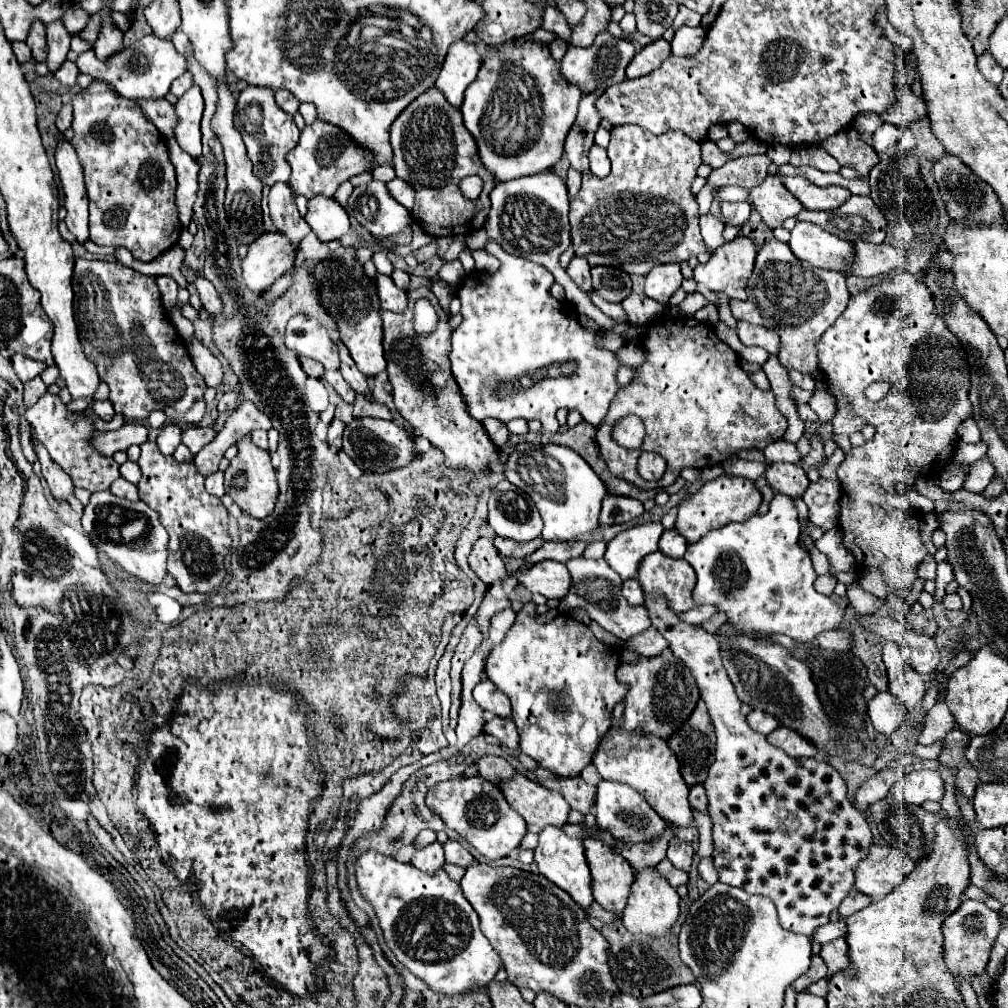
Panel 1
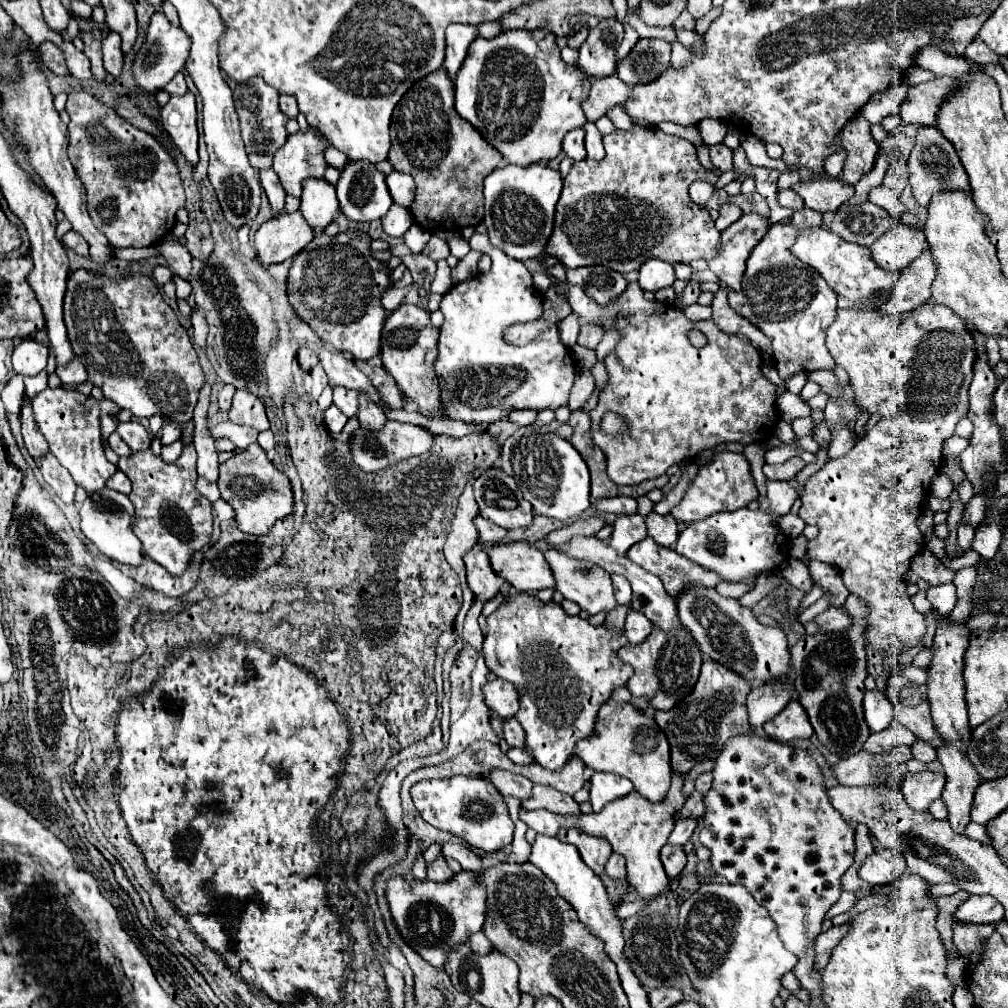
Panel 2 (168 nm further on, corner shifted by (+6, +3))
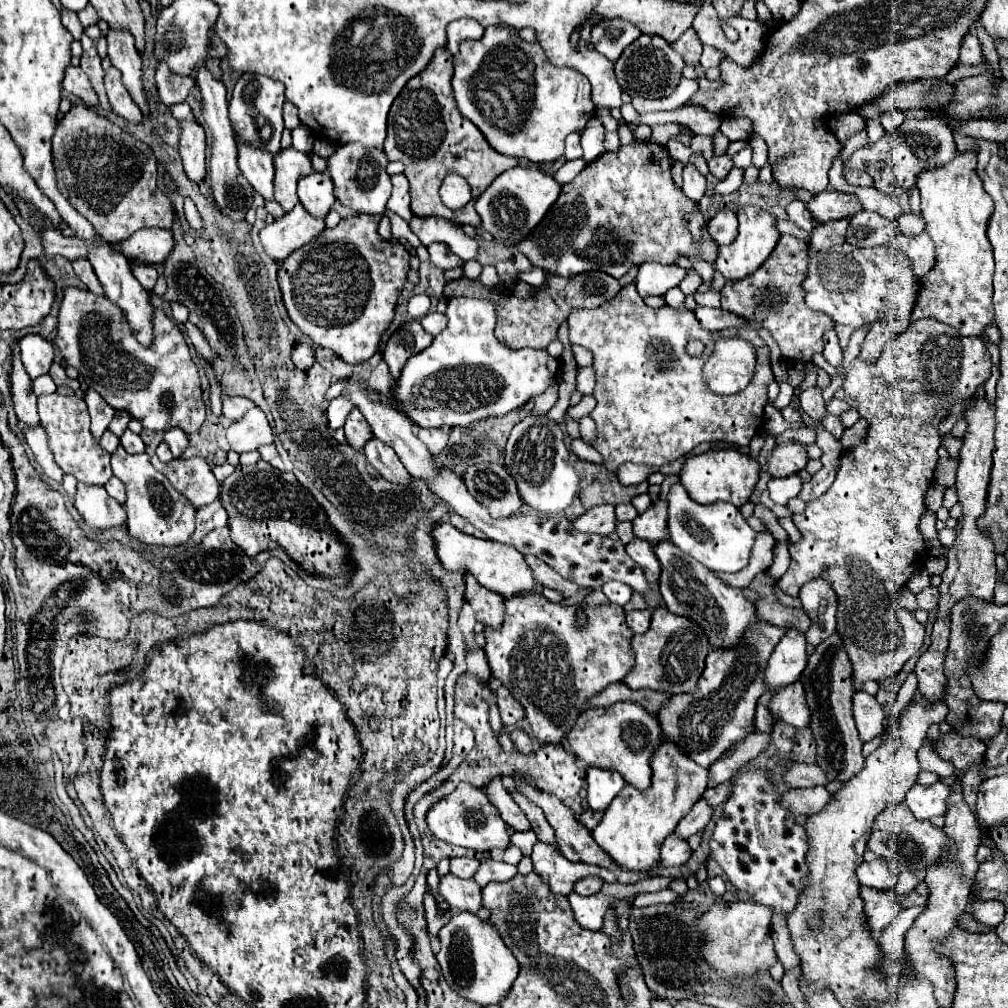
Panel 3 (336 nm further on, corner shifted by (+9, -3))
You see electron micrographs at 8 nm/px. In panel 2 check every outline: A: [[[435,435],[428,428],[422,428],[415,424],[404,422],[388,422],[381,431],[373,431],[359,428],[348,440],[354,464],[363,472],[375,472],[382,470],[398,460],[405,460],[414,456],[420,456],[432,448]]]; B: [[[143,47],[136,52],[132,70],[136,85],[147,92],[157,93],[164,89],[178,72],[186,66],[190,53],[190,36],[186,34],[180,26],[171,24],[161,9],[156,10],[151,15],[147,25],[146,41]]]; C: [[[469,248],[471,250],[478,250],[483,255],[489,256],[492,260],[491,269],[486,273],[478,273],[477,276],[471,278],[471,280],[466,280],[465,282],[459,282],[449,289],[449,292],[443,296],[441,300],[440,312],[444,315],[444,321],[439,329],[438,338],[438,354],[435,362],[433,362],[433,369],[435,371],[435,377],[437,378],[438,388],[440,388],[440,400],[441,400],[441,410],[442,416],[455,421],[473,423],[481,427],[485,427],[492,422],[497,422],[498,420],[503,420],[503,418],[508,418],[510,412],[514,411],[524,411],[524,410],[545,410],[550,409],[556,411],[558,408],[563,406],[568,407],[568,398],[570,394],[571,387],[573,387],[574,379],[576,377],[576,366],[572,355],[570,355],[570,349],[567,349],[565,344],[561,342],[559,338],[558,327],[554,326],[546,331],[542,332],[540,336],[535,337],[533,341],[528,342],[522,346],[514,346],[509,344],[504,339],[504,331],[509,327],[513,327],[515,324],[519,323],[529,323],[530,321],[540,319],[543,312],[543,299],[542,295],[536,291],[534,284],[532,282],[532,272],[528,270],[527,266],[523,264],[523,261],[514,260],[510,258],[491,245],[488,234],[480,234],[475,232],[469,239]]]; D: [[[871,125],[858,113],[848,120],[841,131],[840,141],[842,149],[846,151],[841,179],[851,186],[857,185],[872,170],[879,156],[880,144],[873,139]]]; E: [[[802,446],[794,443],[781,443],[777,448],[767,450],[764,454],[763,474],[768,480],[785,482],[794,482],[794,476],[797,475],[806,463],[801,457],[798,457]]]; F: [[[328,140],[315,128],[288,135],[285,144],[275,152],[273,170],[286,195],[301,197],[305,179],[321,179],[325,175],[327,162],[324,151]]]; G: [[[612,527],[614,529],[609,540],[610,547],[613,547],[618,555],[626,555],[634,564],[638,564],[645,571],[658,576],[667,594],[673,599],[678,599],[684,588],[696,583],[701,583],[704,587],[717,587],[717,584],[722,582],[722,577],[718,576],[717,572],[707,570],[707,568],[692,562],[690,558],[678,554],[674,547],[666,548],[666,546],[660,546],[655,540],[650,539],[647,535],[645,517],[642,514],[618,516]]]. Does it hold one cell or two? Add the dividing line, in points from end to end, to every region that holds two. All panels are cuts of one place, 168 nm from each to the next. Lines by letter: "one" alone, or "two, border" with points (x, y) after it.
A: one
B: one
C: one
D: one
E: two, border (797, 457), (792, 456), (781, 462), (766, 463)
F: one
G: two, border (647, 536), (642, 540), (638, 540), (626, 554)

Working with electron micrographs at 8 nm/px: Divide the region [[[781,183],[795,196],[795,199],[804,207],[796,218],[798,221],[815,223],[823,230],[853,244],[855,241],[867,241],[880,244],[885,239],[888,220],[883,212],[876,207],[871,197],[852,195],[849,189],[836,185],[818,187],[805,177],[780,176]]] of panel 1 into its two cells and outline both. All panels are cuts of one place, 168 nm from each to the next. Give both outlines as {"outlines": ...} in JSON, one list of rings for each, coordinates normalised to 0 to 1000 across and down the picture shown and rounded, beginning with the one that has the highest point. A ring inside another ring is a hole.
{"outlines":[[[[774,175],[775,182],[803,209],[822,209],[836,203],[844,192],[842,188],[829,184],[812,186],[799,176]]],[[[845,192],[829,207],[803,209],[797,206],[790,216],[792,219],[809,221],[816,228],[845,242],[848,239],[876,241],[882,221],[864,195]]]]}

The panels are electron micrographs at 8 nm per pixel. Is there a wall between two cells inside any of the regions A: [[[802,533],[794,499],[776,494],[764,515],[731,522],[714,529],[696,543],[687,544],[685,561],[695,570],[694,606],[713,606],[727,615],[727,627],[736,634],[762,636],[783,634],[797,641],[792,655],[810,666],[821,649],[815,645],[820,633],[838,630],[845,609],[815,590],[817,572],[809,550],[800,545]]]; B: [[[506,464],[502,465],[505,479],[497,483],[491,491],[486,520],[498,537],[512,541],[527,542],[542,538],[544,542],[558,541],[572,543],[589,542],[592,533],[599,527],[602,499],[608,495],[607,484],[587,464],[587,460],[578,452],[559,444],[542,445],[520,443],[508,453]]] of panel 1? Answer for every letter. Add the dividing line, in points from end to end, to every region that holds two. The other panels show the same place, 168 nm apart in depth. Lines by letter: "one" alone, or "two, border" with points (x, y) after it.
A: one
B: two, border (505, 478), (524, 490), (533, 500), (543, 523), (542, 537)

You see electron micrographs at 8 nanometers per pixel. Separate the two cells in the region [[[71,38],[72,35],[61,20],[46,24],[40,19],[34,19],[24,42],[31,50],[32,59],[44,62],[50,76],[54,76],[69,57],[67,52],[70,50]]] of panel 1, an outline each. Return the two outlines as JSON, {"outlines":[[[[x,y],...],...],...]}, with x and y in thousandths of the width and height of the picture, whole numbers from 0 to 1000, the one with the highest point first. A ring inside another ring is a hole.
{"outlines":[[[[34,19],[24,42],[29,46],[34,61],[45,62],[47,56],[46,23],[40,19]]],[[[61,20],[46,24],[47,56],[44,63],[49,68],[50,75],[54,75],[68,57],[66,52],[69,50],[70,38],[71,35]]]]}

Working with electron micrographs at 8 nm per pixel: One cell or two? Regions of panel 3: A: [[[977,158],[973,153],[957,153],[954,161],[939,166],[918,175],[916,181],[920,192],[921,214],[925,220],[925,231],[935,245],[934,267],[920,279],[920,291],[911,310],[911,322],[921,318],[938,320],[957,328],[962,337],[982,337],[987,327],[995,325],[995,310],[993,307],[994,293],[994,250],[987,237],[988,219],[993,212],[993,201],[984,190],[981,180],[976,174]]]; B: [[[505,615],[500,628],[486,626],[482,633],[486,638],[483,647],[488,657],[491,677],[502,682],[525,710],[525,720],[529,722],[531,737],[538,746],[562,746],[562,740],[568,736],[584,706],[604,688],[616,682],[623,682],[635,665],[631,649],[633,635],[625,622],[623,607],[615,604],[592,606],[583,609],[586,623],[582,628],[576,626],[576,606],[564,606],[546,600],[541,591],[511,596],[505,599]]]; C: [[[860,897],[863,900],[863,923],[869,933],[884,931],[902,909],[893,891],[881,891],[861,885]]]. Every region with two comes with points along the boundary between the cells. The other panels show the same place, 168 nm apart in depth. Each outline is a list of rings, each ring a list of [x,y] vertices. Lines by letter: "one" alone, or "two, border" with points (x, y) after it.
A: one
B: one
C: one

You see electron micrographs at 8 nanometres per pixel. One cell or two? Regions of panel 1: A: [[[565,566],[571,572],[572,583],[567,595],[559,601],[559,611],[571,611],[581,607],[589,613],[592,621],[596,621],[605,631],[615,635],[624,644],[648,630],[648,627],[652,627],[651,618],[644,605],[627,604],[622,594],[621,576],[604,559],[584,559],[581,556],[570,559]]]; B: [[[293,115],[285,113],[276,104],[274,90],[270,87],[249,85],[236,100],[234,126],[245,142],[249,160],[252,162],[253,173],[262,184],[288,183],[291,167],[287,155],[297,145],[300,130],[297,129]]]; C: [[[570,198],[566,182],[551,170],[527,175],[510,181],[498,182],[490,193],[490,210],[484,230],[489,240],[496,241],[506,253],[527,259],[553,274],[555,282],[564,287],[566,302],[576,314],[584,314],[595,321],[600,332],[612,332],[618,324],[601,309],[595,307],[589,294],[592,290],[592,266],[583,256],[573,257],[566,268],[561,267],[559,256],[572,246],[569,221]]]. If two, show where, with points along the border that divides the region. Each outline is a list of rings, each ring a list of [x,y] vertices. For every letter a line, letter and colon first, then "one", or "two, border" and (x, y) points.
A: one
B: one
C: two, border (566, 268), (565, 271), (571, 280), (580, 289), (587, 292)

